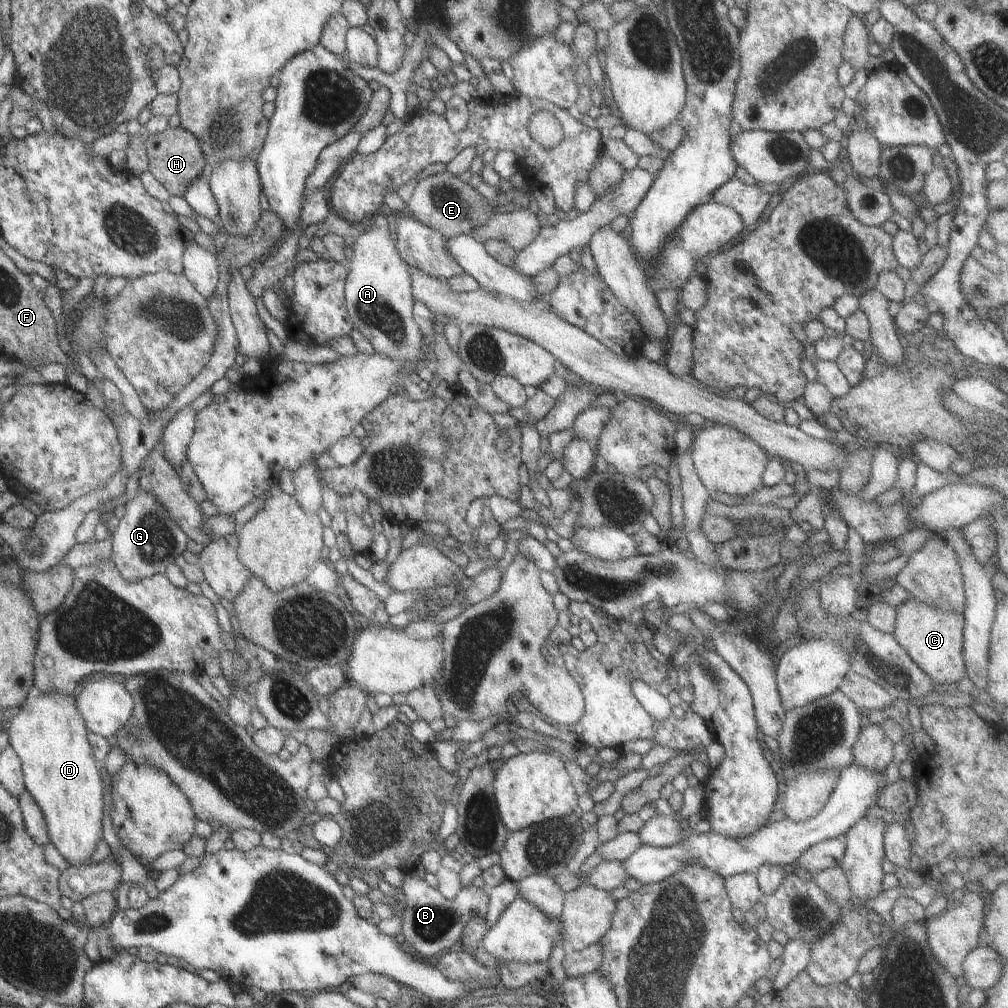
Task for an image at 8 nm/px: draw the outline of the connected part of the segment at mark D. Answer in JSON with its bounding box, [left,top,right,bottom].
[4,687,103,865]

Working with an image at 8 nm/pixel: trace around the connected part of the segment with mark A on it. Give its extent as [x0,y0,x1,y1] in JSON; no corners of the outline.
[344,213,426,363]

